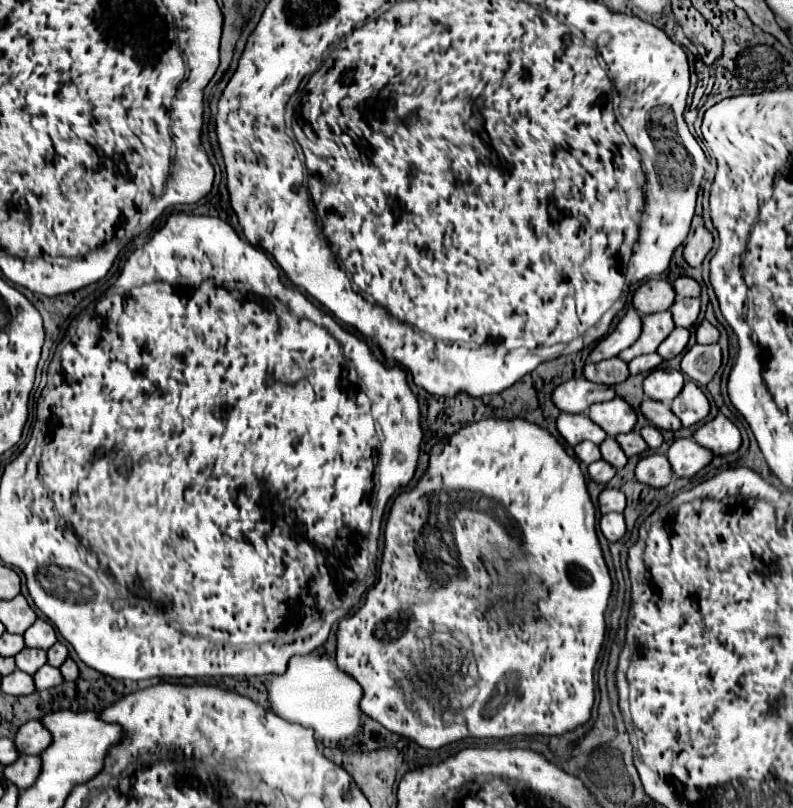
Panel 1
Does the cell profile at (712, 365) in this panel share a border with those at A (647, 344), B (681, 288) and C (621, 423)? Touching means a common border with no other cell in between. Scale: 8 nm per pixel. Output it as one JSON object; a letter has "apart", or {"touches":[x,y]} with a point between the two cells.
{"A":"apart","B":"apart","C":"apart"}

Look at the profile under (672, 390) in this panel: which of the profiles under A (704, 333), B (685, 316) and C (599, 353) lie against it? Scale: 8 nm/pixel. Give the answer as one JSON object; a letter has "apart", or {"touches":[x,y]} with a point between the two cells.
{"A":"apart","B":"apart","C":"apart"}

